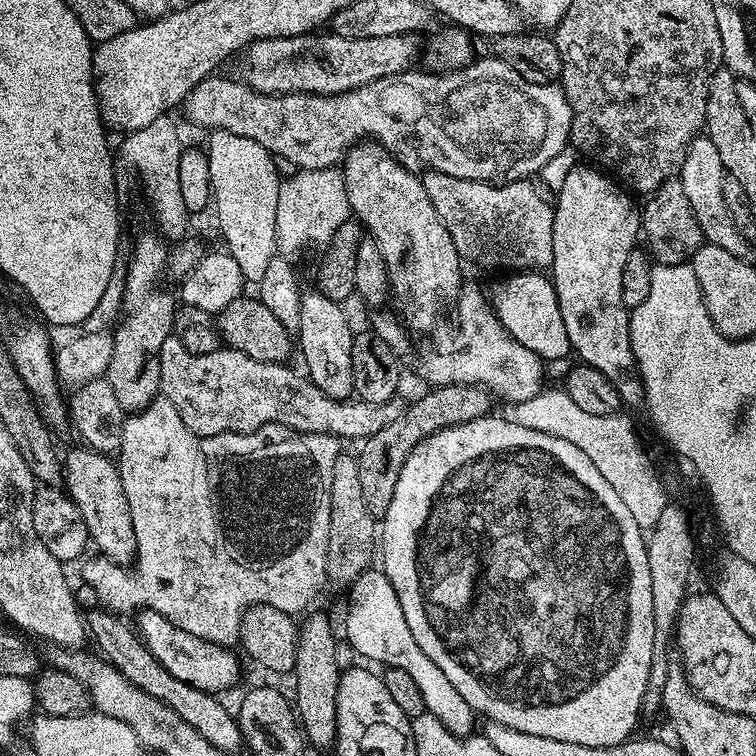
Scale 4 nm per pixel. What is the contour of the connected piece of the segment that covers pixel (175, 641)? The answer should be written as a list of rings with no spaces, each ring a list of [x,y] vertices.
[[[149,608],[143,609],[139,613],[140,617],[134,620],[138,635],[144,641],[144,645],[154,654],[154,658],[174,678],[186,682],[203,692],[213,694],[224,694],[227,688],[232,688],[240,680],[240,660],[241,657],[232,653],[231,647],[222,644],[212,644],[209,640],[198,638],[194,634],[176,628],[162,614],[158,614]]]

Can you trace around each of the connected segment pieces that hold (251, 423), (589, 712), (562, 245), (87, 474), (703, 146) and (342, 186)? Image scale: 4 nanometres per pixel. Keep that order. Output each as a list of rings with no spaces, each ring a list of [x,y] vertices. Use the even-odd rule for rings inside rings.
[[[171,335],[166,338],[166,342],[162,342],[160,390],[163,399],[172,403],[184,425],[195,436],[222,436],[225,432],[257,432],[267,424],[281,424],[299,432],[317,432],[334,436],[344,442],[363,442],[368,437],[378,434],[378,430],[386,430],[390,422],[400,417],[402,404],[399,404],[399,399],[393,398],[384,404],[366,402],[359,398],[335,400],[324,396],[322,390],[318,390],[318,386],[314,386],[307,375],[300,373],[299,376],[294,369],[288,367],[287,363],[258,362],[258,358],[250,358],[227,346],[221,346],[214,353],[199,356],[192,354],[176,336]]]
[[[489,414],[489,415],[487,415],[487,416],[483,416],[483,417],[482,417],[482,418],[478,418],[478,419],[477,419],[477,420],[471,420],[471,421],[470,421],[470,422],[466,422],[466,423],[465,423],[465,424],[459,424],[459,425],[458,425],[458,426],[454,426],[454,427],[453,427],[453,428],[443,428],[443,429],[442,429],[442,430],[438,430],[438,431],[437,431],[437,432],[435,432],[435,433],[434,433],[434,435],[433,435],[433,436],[427,436],[427,437],[426,437],[426,439],[425,439],[425,440],[423,440],[423,441],[422,441],[422,442],[421,442],[421,443],[420,443],[420,444],[419,444],[419,445],[418,445],[418,446],[417,446],[417,448],[416,448],[416,449],[415,449],[415,450],[414,450],[414,451],[413,451],[413,452],[412,452],[412,453],[410,453],[410,454],[409,454],[409,456],[408,456],[408,457],[407,457],[407,458],[406,458],[406,462],[405,462],[405,463],[404,463],[404,465],[403,465],[403,466],[402,466],[402,470],[401,470],[401,471],[400,471],[400,473],[399,473],[399,474],[398,474],[398,482],[397,482],[397,483],[396,483],[396,485],[395,485],[395,486],[394,486],[394,496],[393,496],[393,497],[392,497],[392,498],[390,498],[390,500],[389,500],[389,502],[388,502],[388,509],[387,509],[387,510],[386,510],[386,514],[385,514],[385,515],[384,515],[384,516],[383,516],[383,517],[382,517],[382,527],[381,527],[381,528],[380,528],[380,529],[379,529],[379,532],[378,532],[378,560],[381,560],[381,562],[382,562],[382,563],[384,563],[384,564],[382,564],[382,563],[380,563],[380,564],[381,564],[381,565],[382,565],[382,571],[383,571],[383,572],[384,572],[384,574],[385,574],[385,576],[386,576],[386,578],[388,578],[388,579],[389,579],[389,580],[390,580],[390,584],[391,584],[391,585],[392,585],[392,586],[393,586],[393,588],[394,588],[394,594],[396,594],[396,595],[397,595],[397,598],[398,598],[398,602],[400,602],[400,603],[401,603],[401,606],[402,606],[402,613],[403,613],[403,614],[404,614],[404,615],[405,615],[405,618],[406,618],[406,623],[407,623],[407,625],[408,625],[408,627],[409,627],[409,628],[410,628],[410,631],[411,631],[411,633],[412,633],[412,634],[414,634],[414,639],[415,639],[415,641],[416,641],[416,642],[418,642],[418,646],[420,646],[420,647],[421,647],[421,648],[422,648],[422,650],[424,650],[424,651],[425,651],[425,654],[426,654],[426,657],[427,657],[427,658],[430,658],[430,660],[431,660],[431,661],[433,661],[433,662],[434,662],[434,665],[435,665],[435,666],[438,666],[438,668],[439,668],[439,669],[440,669],[440,670],[442,670],[442,673],[443,673],[443,674],[446,674],[446,677],[448,677],[448,678],[450,678],[450,682],[452,682],[452,683],[453,683],[453,684],[454,684],[454,689],[456,689],[456,690],[458,690],[458,693],[460,693],[460,694],[462,694],[462,698],[464,698],[464,699],[465,699],[465,700],[466,700],[466,702],[468,702],[468,703],[469,703],[469,705],[470,705],[470,707],[471,707],[471,708],[472,708],[472,709],[473,709],[473,711],[474,711],[474,712],[475,712],[475,713],[476,713],[476,714],[479,714],[479,715],[480,715],[480,716],[481,716],[481,717],[482,717],[482,715],[484,715],[484,718],[487,718],[487,719],[488,719],[488,720],[497,720],[497,721],[498,721],[498,722],[499,722],[499,723],[500,723],[500,724],[505,724],[505,725],[506,725],[506,726],[510,726],[510,727],[511,727],[511,728],[513,728],[513,729],[514,729],[514,730],[522,730],[522,731],[523,731],[523,732],[525,732],[525,733],[526,733],[526,734],[542,734],[542,738],[558,738],[558,742],[578,742],[578,746],[614,746],[614,745],[615,745],[615,744],[622,744],[622,743],[624,743],[624,741],[625,741],[625,740],[627,740],[627,739],[629,739],[629,737],[631,737],[631,736],[632,736],[632,735],[633,735],[633,733],[635,733],[635,732],[632,732],[632,731],[634,731],[634,730],[635,730],[635,728],[636,728],[636,723],[638,723],[638,722],[639,722],[639,720],[640,720],[640,712],[641,712],[641,713],[642,713],[642,709],[643,709],[643,708],[644,708],[644,707],[645,707],[645,705],[644,705],[644,696],[645,696],[645,695],[646,695],[646,694],[647,694],[647,690],[648,690],[648,685],[649,685],[649,683],[648,683],[648,679],[649,679],[649,678],[650,678],[650,674],[651,674],[651,664],[652,664],[652,651],[653,651],[653,650],[654,650],[654,642],[655,642],[655,624],[654,624],[654,604],[653,604],[653,603],[652,603],[652,601],[651,601],[651,582],[650,582],[650,569],[649,569],[649,567],[648,567],[648,565],[647,565],[647,543],[646,543],[646,536],[645,536],[645,533],[644,533],[644,532],[643,532],[643,531],[641,531],[641,532],[639,532],[639,533],[638,533],[638,534],[637,534],[637,536],[636,536],[636,564],[640,564],[640,568],[636,568],[636,680],[630,680],[630,682],[636,682],[636,684],[630,684],[630,692],[624,692],[624,690],[614,690],[614,694],[594,694],[594,692],[590,692],[590,688],[592,688],[592,686],[594,686],[594,684],[596,684],[596,682],[598,682],[598,680],[602,680],[602,678],[604,678],[604,676],[606,676],[606,674],[608,674],[608,672],[612,672],[612,670],[614,670],[614,666],[616,666],[616,658],[618,658],[618,656],[620,656],[620,654],[622,654],[622,646],[620,646],[620,636],[622,636],[622,634],[624,634],[624,632],[628,632],[628,618],[627,618],[627,614],[628,614],[628,613],[629,613],[629,609],[628,609],[628,608],[627,608],[627,594],[626,594],[626,592],[625,592],[625,567],[624,567],[624,556],[623,556],[623,552],[622,552],[622,546],[621,546],[621,545],[620,545],[620,542],[619,542],[619,530],[618,530],[618,526],[616,526],[616,525],[615,525],[615,522],[614,522],[614,521],[612,521],[612,520],[611,520],[611,516],[610,516],[610,514],[608,514],[608,513],[607,513],[607,512],[606,512],[606,508],[605,508],[605,507],[604,507],[604,505],[606,505],[606,504],[623,504],[623,501],[622,501],[622,498],[621,498],[621,497],[619,497],[619,496],[618,496],[618,492],[617,492],[617,491],[616,491],[616,490],[614,490],[614,489],[613,489],[613,488],[612,488],[612,487],[611,487],[611,486],[610,486],[610,482],[608,482],[608,481],[606,481],[606,478],[604,478],[604,477],[603,477],[603,476],[602,476],[602,474],[601,474],[601,473],[599,473],[599,471],[598,471],[598,468],[597,468],[597,467],[596,467],[596,465],[594,465],[594,462],[591,462],[591,461],[590,461],[590,458],[586,458],[586,454],[582,454],[582,450],[579,450],[579,449],[578,449],[578,446],[575,446],[575,445],[572,445],[572,444],[571,444],[571,443],[570,443],[570,442],[568,442],[568,441],[567,441],[567,440],[566,440],[566,438],[554,438],[554,437],[553,437],[553,436],[551,436],[551,435],[550,435],[550,434],[542,434],[542,430],[530,430],[530,429],[529,429],[529,428],[527,428],[527,427],[526,427],[526,426],[522,426],[522,425],[521,425],[521,424],[519,424],[519,422],[517,422],[517,420],[515,420],[515,419],[514,419],[514,418],[508,418],[508,420],[503,420],[503,418],[502,418],[502,417],[500,417],[500,416],[496,416],[496,415],[497,415],[497,414]]]
[[[584,166],[588,168],[572,168],[564,176],[564,181],[560,184],[560,193],[557,194],[556,200],[554,196],[554,211],[552,217],[554,218],[554,258],[552,259],[552,267],[550,269],[550,279],[556,288],[558,294],[558,306],[562,310],[562,322],[566,326],[566,334],[570,334],[570,346],[572,352],[577,356],[579,363],[589,364],[594,370],[598,370],[598,374],[602,374],[612,385],[618,390],[621,401],[625,405],[637,404],[639,405],[644,399],[644,386],[640,382],[640,377],[636,371],[636,359],[634,358],[634,350],[630,342],[630,326],[628,325],[628,318],[630,315],[629,305],[624,298],[624,273],[628,271],[628,259],[633,249],[637,247],[638,242],[642,236],[642,212],[631,200],[633,197],[613,177],[605,174],[601,169],[595,166]]]
[[[79,446],[69,456],[63,457],[63,487],[68,497],[82,510],[89,541],[98,542],[96,534],[124,534],[134,532],[134,518],[130,518],[130,502],[126,502],[126,490],[122,490],[120,469],[107,455],[87,446]]]
[[[701,134],[692,139],[690,146],[684,155],[684,161],[678,173],[678,179],[682,182],[682,190],[686,190],[686,198],[690,200],[690,210],[702,226],[702,234],[705,241],[714,246],[722,246],[722,250],[730,250],[738,258],[746,261],[753,259],[753,245],[734,226],[730,214],[726,210],[726,202],[722,198],[722,186],[726,179],[726,173],[722,166],[722,158],[718,158],[718,150],[714,142],[707,134]]]
[[[339,167],[323,168],[322,170],[296,170],[293,176],[281,179],[278,190],[276,247],[279,255],[296,258],[307,244],[323,246],[330,238],[334,238],[334,230],[350,219],[350,209],[346,198],[346,184],[344,173]]]

